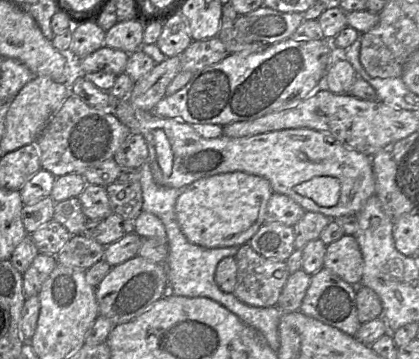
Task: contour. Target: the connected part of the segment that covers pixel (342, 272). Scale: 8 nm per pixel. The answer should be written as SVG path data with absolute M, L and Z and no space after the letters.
M345 234L328 244L324 256L324 267L344 281L359 286L364 270L364 259L355 236Z

